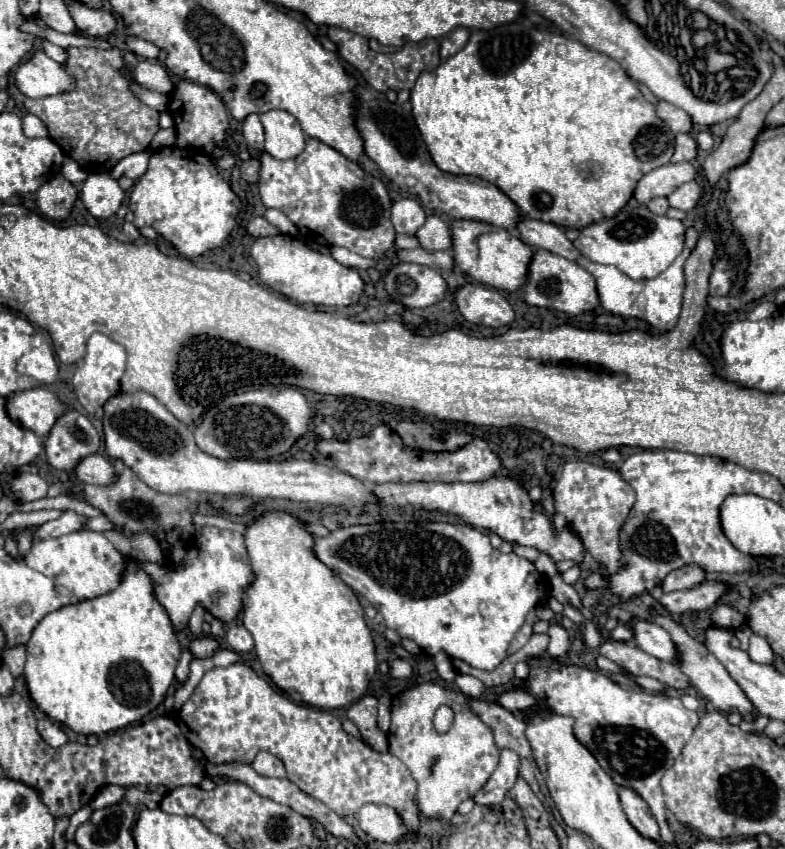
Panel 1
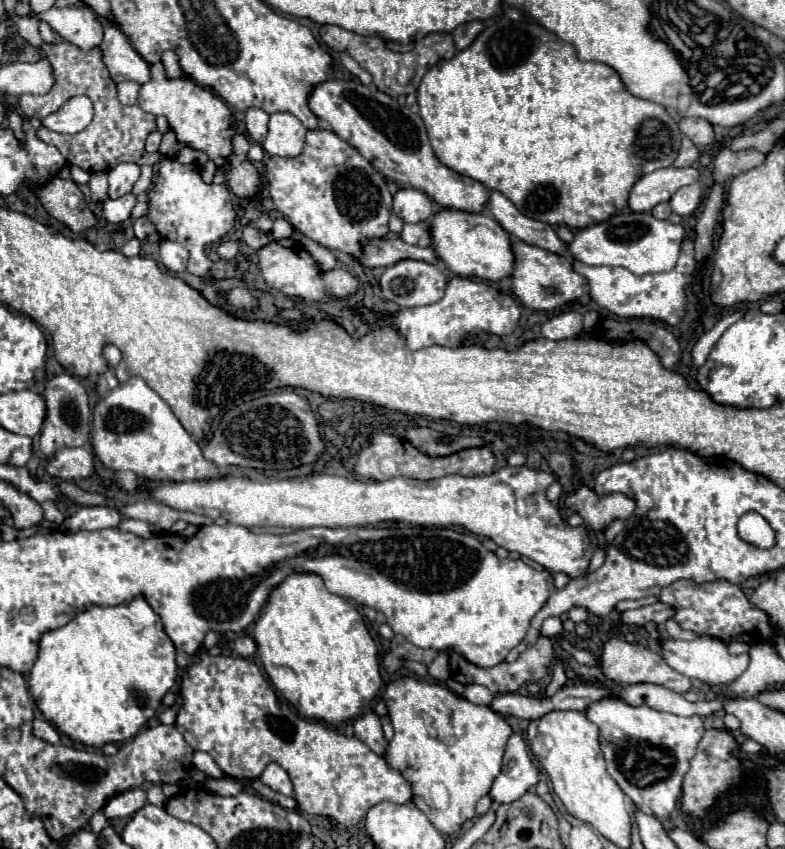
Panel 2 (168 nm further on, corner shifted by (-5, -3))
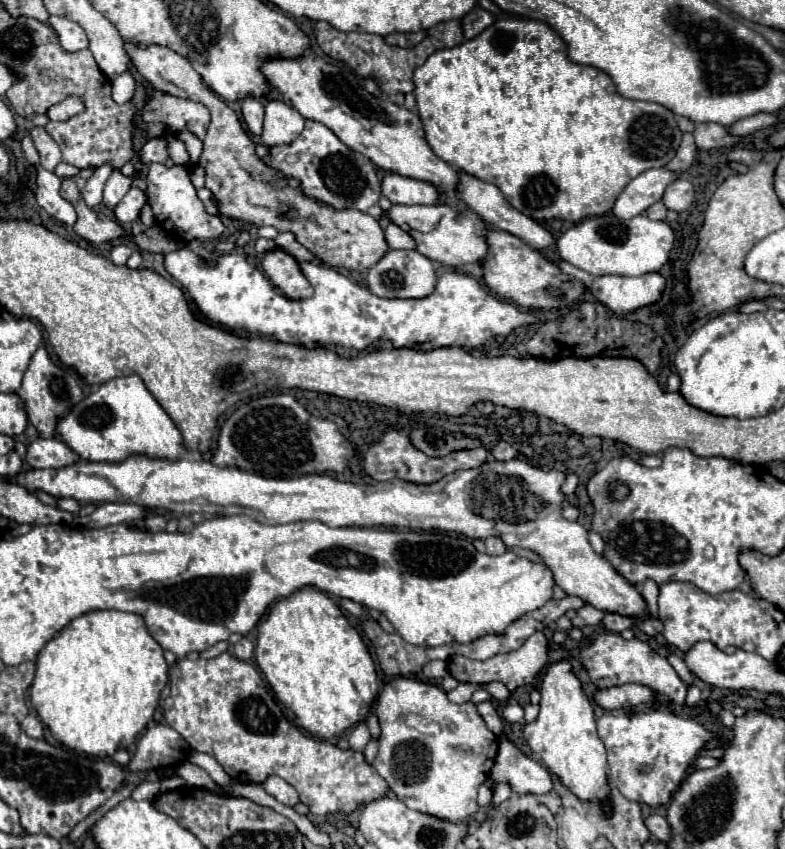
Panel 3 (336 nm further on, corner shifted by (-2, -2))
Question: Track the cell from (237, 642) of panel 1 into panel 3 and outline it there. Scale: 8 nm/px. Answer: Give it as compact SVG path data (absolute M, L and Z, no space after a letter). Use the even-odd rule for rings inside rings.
M240 638L240 642L236 642L232 646L232 654L240 660L252 660L252 654L254 654L254 644L248 640L248 638Z

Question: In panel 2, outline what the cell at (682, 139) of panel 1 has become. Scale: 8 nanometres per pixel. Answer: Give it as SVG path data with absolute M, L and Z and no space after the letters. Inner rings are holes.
M683 137L681 149L679 149L679 157L675 159L673 167L691 167L697 159L699 159L699 149L691 143L691 139Z

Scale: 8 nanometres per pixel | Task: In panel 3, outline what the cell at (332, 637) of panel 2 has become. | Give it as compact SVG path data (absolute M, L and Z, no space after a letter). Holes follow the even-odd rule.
M302 588L292 596L278 600L268 610L264 620L258 624L254 658L270 688L278 694L278 700L296 716L296 726L320 740L336 738L344 730L364 722L380 689L375 664L366 644L362 642L362 636L344 618L342 610L316 588Z

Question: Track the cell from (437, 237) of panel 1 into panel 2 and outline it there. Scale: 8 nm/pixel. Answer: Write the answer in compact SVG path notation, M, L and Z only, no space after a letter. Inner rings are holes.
M405 223L399 237L401 237L405 243L417 245L417 247L431 247L431 245L433 245L433 237L431 237L431 227L429 227L429 223L415 223L415 225Z

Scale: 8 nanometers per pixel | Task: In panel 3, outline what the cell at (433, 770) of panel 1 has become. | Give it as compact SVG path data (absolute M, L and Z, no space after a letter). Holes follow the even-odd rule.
M396 678L380 692L376 718L382 734L374 768L408 808L454 822L478 812L478 786L490 774L498 736L486 728L472 702L454 704L438 686Z

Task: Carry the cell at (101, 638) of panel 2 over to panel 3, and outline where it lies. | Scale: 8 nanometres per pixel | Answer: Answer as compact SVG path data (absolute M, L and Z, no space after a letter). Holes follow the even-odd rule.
M92 610L92 612L86 612L78 618L74 618L58 636L54 636L44 648L42 652L38 654L38 660L36 660L36 676L34 676L34 682L30 686L30 702L34 706L34 710L38 712L40 720L48 726L48 730L52 732L52 736L64 744L66 748L72 748L76 752L82 752L82 754L88 754L88 756L96 756L96 758L110 758L116 750L124 750L128 746L132 746L136 742L136 738L140 736L140 732L146 728L146 724L152 720L154 716L154 710L158 706L158 700L160 700L160 692L162 688L166 686L168 682L168 666L166 666L166 660L162 656L162 648L160 644L148 634L146 630L146 624L142 620L142 616L138 614L132 614L132 612L120 612L120 610Z

